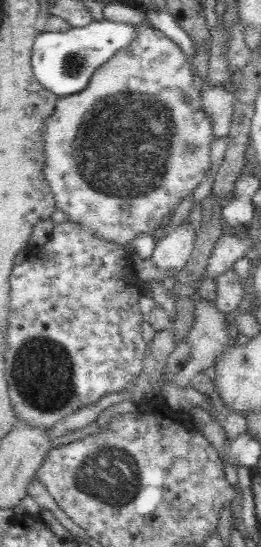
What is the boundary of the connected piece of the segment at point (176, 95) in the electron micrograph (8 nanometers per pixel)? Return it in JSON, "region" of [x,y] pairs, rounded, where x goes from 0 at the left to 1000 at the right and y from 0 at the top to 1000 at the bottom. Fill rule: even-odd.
{"region":[[[559,29],[556,33],[556,38],[521,46],[529,55],[521,55],[513,73],[490,84],[437,95],[437,102],[421,102],[406,117],[368,124],[326,165],[222,179],[203,212],[192,212],[192,219],[176,219],[176,252],[169,252],[169,322],[203,355],[215,384],[253,391],[261,404],[364,424],[368,431],[487,452],[529,428],[544,424],[586,428],[670,388],[682,373],[739,355],[751,340],[797,314],[808,261],[824,256],[812,245],[812,223],[770,194],[770,168],[743,155],[739,128],[720,104],[697,97],[697,90],[674,79],[659,77],[617,55],[590,51]]]}

